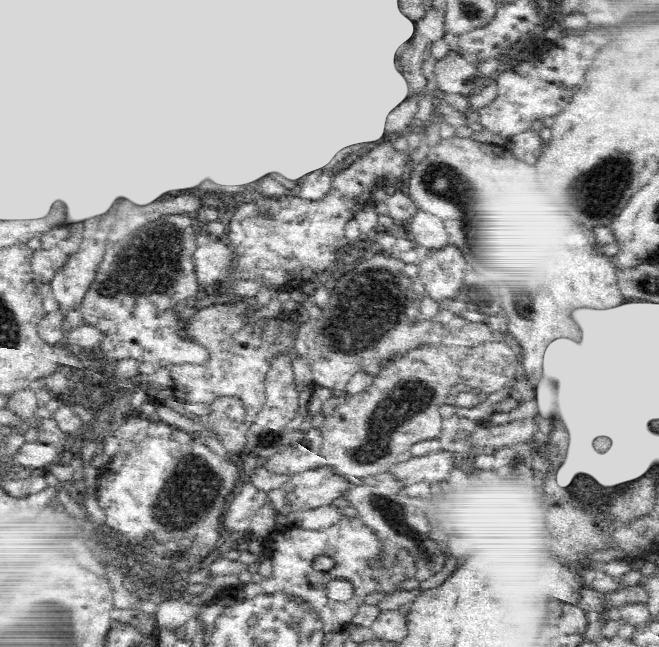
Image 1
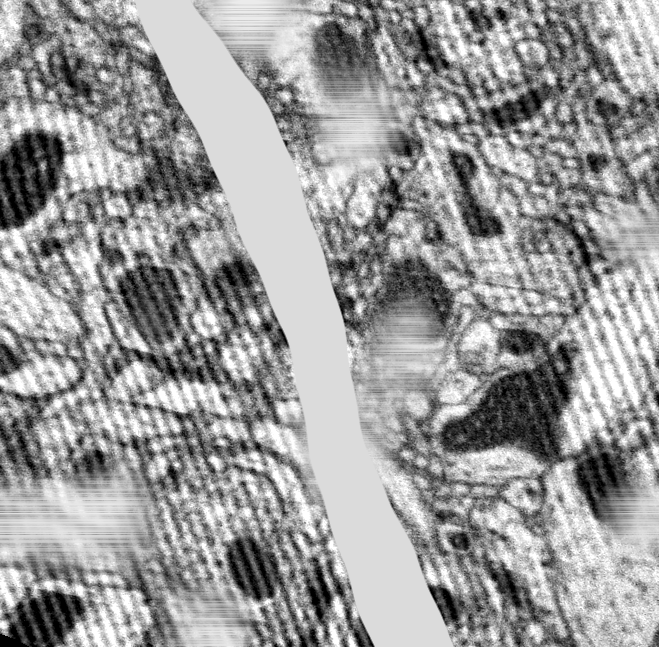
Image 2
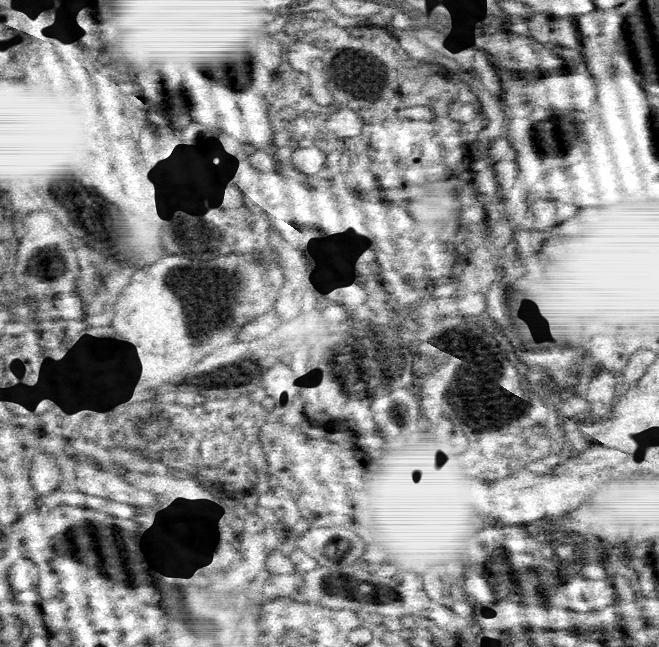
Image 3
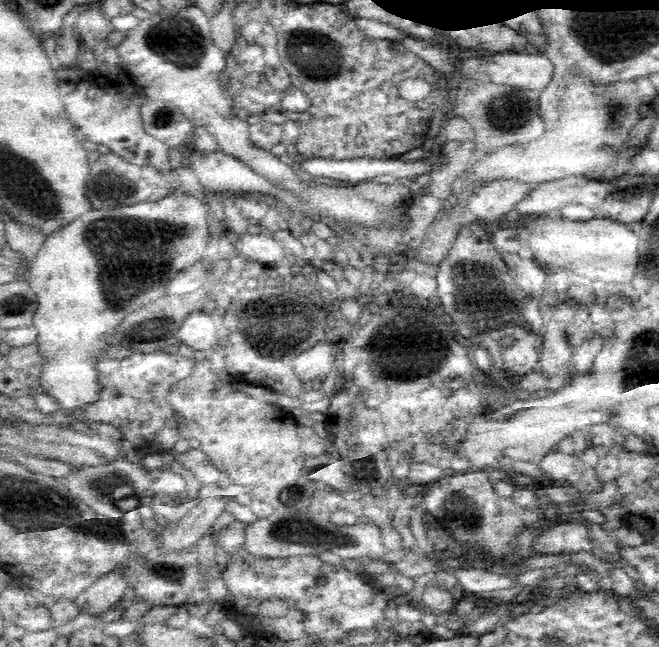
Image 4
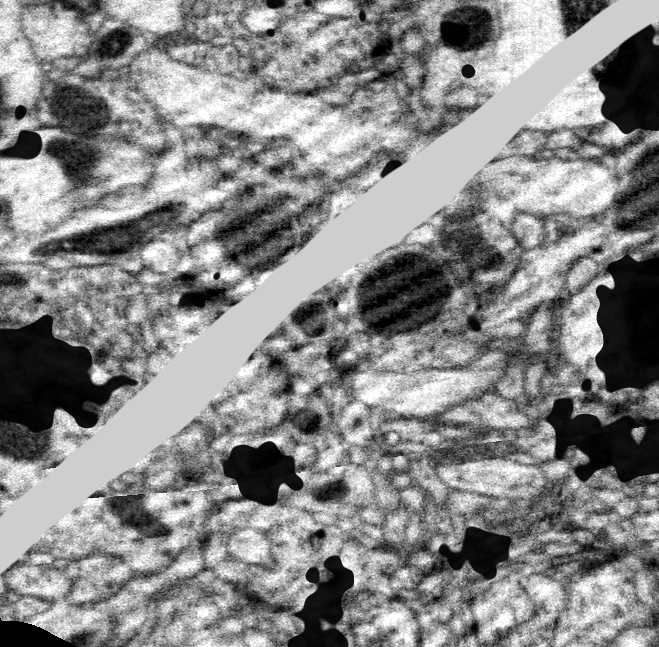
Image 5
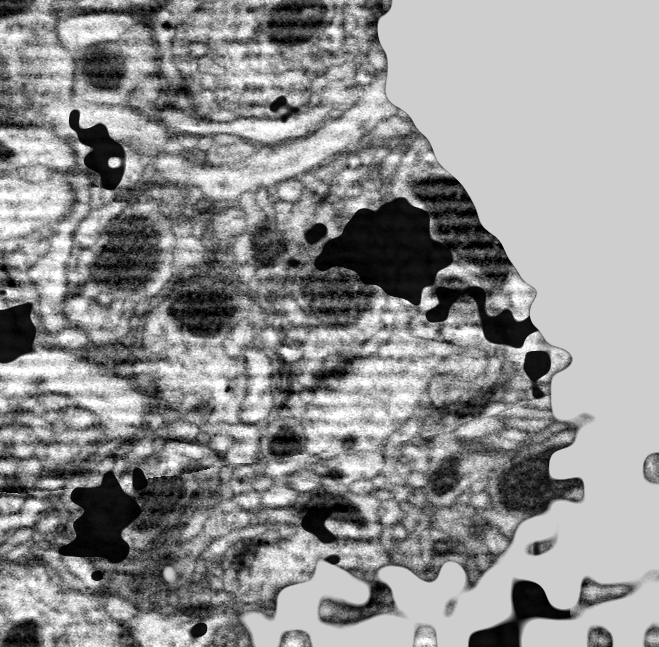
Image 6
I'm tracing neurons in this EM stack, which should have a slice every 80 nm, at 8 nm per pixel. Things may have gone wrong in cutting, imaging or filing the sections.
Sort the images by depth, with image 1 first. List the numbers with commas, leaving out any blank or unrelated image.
1, 2, 6, 4, 3, 5

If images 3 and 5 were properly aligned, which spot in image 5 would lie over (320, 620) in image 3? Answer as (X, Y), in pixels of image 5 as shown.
(278, 524)

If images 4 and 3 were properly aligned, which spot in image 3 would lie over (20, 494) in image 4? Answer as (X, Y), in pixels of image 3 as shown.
(103, 539)

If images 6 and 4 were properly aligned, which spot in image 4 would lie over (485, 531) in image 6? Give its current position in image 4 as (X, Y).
(135, 553)

